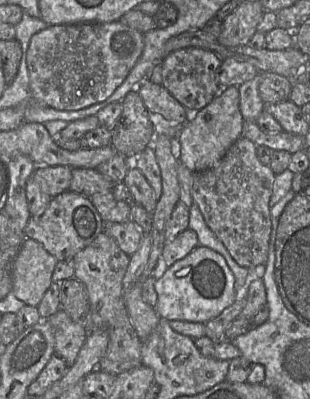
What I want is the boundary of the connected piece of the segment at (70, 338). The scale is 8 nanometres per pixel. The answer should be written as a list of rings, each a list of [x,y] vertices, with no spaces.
[[[61,308],[48,319],[42,320],[48,320],[51,326],[54,336],[54,354],[60,356],[70,367],[87,339],[86,327],[72,320]]]

